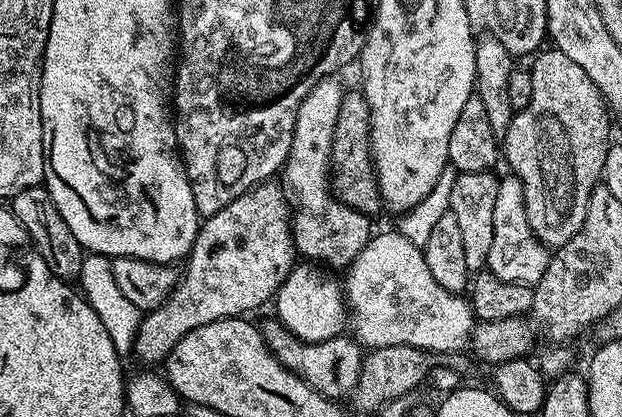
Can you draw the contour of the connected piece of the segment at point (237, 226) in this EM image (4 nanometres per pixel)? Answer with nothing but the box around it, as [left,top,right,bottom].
[134,183,298,364]

